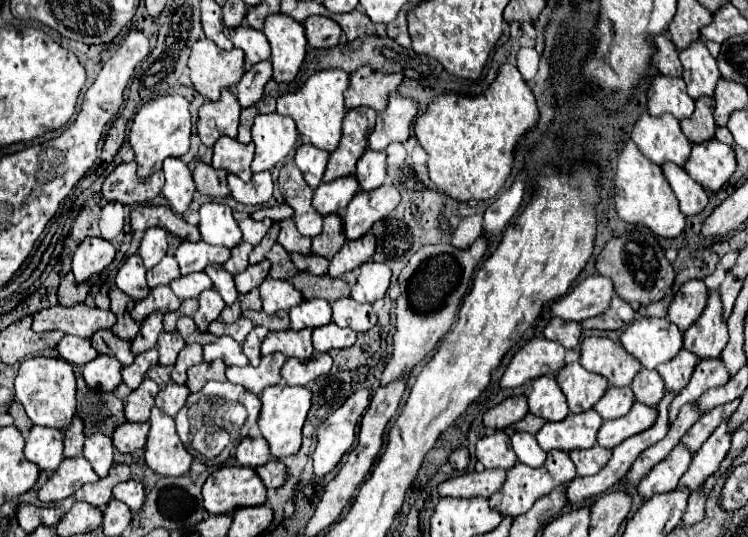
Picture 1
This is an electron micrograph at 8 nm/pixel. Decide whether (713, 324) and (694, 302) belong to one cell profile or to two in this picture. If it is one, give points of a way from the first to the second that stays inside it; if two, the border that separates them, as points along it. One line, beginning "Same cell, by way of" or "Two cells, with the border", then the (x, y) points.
Two cells, with the border (684, 333), (691, 326), (694, 326), (697, 323), (697, 320), (699, 320), (699, 318), (703, 315), (703, 312), (707, 307), (709, 291)

